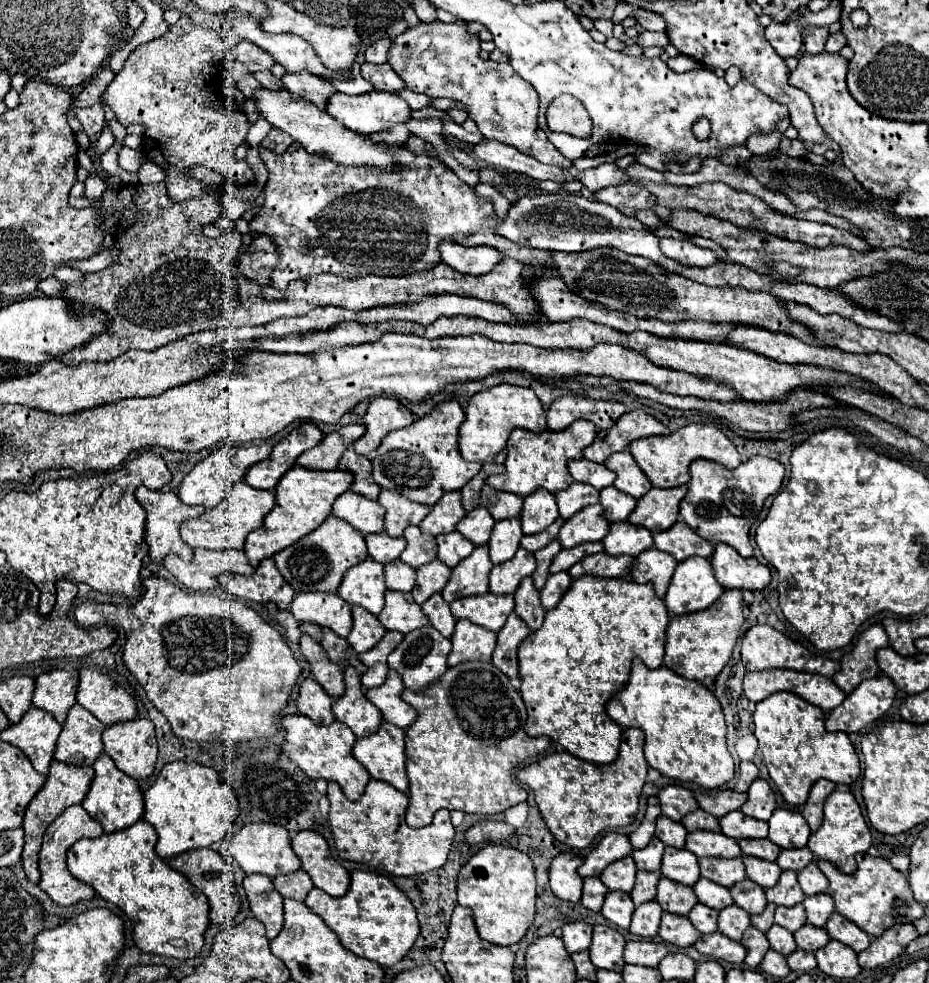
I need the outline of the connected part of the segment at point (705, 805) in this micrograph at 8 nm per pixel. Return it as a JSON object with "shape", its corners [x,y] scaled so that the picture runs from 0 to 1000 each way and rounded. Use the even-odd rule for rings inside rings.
{"shape":[[[751,805],[749,815],[753,823],[769,831],[779,831],[786,825],[794,825],[803,817],[803,807],[792,805]]]}

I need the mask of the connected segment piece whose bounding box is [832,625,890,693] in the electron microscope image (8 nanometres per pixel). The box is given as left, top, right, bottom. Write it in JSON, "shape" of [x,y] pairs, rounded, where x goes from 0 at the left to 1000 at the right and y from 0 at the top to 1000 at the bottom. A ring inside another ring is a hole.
{"shape":[[[939,636],[924,648],[919,660],[906,668],[904,672],[906,681],[896,689],[898,695],[909,705],[917,705],[928,693],[943,689],[945,687],[943,662],[947,658],[958,658],[956,646],[949,640],[949,636]]]}

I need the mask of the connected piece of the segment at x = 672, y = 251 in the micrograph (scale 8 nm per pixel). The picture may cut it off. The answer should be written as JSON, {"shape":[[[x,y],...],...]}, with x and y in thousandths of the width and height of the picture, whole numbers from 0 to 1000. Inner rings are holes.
{"shape":[[[710,243],[710,253],[717,261],[730,266],[736,272],[760,272],[771,266],[771,257],[766,253],[749,251],[743,245]]]}

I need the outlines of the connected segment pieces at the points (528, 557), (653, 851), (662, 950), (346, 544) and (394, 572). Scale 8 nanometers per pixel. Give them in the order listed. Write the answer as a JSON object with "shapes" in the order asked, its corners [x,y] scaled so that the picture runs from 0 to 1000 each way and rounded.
{"shapes":[[[[562,556],[555,561],[553,569],[532,575],[527,583],[527,601],[534,605],[553,603],[560,591],[568,585],[573,585],[577,579],[577,569],[573,563],[564,561]]],[[[704,851],[693,864],[680,866],[680,874],[685,882],[691,886],[710,886],[713,868],[715,868],[715,858],[708,851]]],[[[676,957],[672,965],[674,980],[691,984],[708,984],[708,980],[719,972],[715,959],[706,957]]],[[[355,524],[340,540],[332,542],[329,546],[321,548],[312,556],[299,561],[295,565],[297,577],[304,583],[304,587],[312,593],[312,597],[323,603],[323,601],[353,601],[362,603],[370,583],[390,571],[396,569],[396,558],[392,552],[392,544],[375,534],[370,528],[364,528]]],[[[426,569],[418,575],[413,575],[413,587],[416,587],[416,597],[424,601],[443,601],[448,593],[448,579],[437,575],[435,571]]]]}

